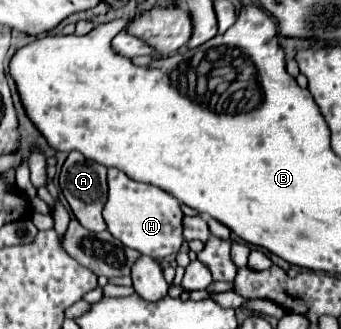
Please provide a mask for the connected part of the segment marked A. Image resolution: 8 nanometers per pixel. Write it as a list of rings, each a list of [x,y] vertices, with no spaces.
[[[72,151],[62,165],[62,171],[60,171],[60,189],[66,197],[66,201],[70,203],[72,211],[76,213],[78,221],[86,229],[90,229],[90,231],[104,231],[106,229],[106,221],[102,217],[102,207],[106,203],[106,193],[108,193],[106,167],[104,165],[100,165],[92,159],[86,159],[78,151]]]

